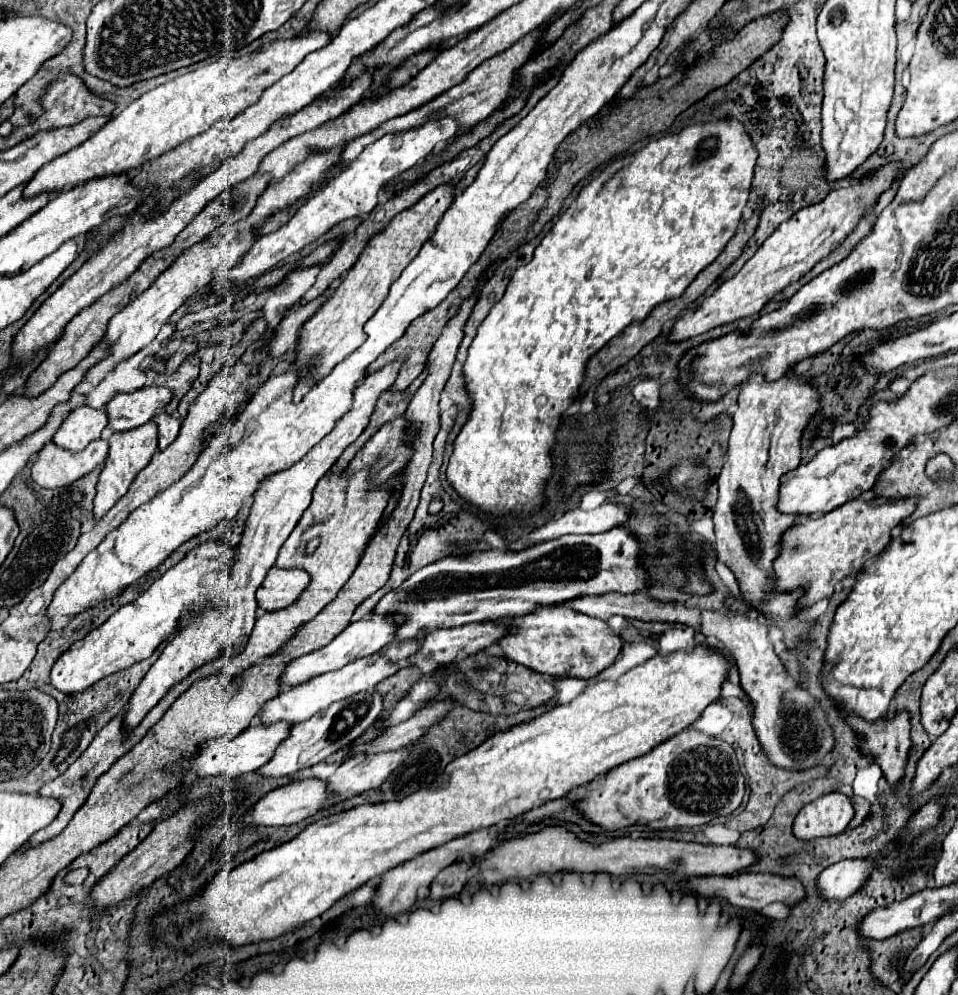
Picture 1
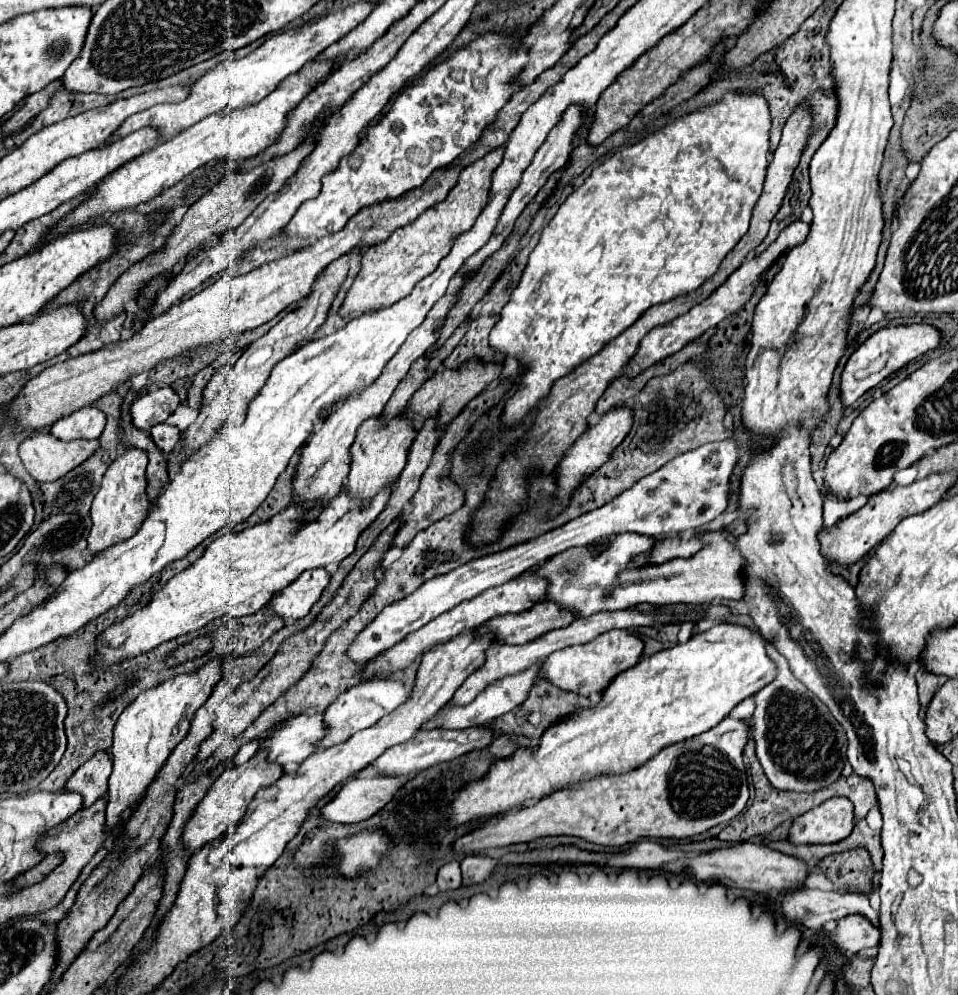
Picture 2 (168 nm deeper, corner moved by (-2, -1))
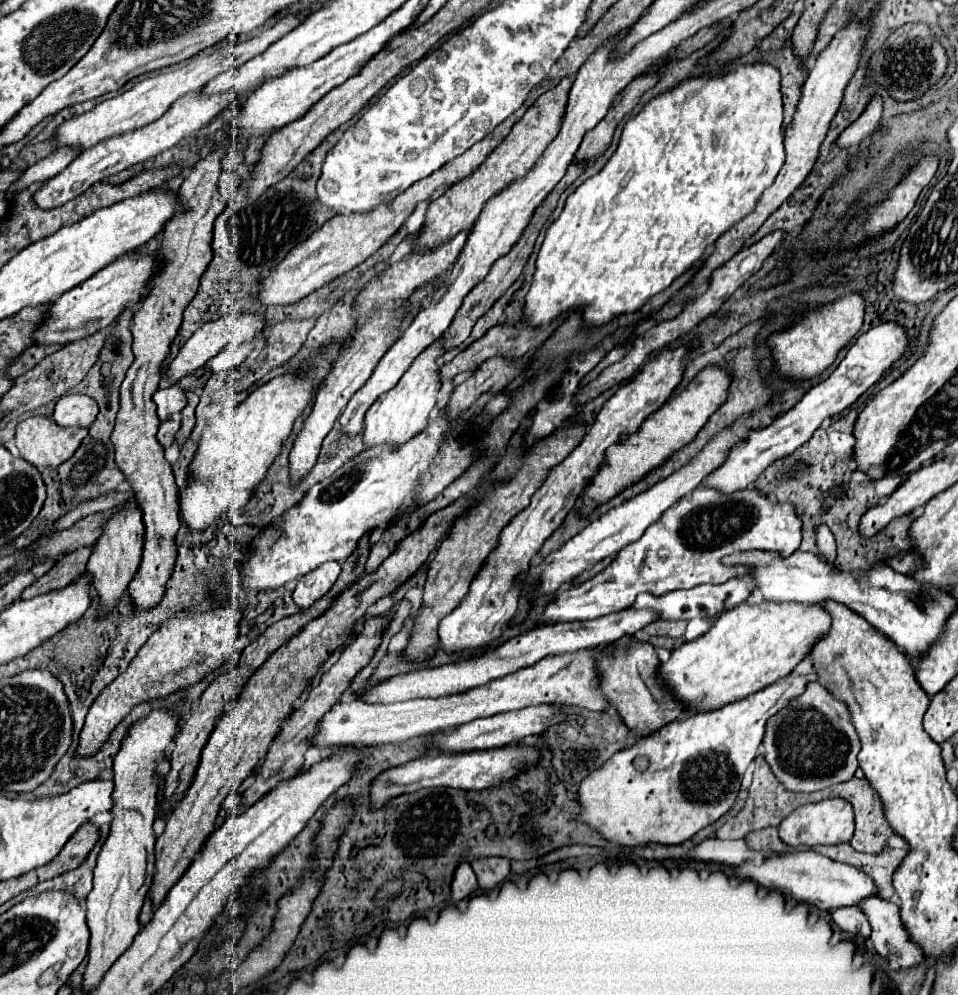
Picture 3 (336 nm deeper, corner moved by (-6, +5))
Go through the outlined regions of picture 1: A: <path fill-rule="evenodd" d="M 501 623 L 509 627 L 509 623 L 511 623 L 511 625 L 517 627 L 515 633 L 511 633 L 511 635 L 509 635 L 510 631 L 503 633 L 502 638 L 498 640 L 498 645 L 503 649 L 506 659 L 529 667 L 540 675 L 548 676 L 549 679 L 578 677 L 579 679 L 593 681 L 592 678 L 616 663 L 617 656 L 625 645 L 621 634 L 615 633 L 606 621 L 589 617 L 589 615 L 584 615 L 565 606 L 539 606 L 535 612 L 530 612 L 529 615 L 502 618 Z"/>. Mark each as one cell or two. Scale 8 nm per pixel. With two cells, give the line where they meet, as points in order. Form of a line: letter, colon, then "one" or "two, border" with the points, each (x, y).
A: one

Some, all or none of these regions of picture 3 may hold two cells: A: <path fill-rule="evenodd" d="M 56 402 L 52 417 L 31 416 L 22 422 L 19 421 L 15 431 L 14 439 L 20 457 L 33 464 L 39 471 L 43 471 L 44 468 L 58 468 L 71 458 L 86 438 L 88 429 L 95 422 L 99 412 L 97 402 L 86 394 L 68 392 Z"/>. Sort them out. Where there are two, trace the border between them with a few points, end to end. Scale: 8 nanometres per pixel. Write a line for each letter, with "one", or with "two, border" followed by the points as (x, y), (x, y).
A: two, border (52, 417), (54, 421), (62, 426), (80, 426), (87, 429)

